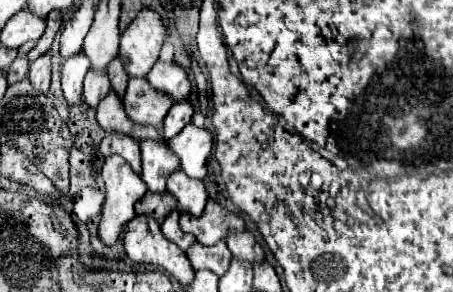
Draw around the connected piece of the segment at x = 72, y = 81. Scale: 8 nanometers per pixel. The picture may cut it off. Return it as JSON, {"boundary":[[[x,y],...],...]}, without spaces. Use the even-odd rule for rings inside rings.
{"boundary":[[[80,52],[76,58],[66,60],[62,66],[62,92],[70,108],[82,100],[82,82],[88,68],[90,66],[84,52]]]}

